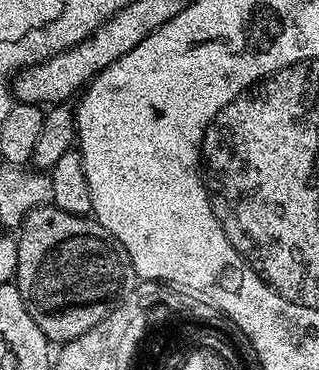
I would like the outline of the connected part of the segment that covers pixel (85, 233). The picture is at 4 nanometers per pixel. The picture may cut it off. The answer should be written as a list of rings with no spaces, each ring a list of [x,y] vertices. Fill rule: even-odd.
[[[53,205],[38,206],[26,213],[26,218],[17,228],[16,238],[18,241],[18,269],[16,272],[16,286],[20,297],[24,297],[24,305],[28,309],[28,313],[32,313],[32,321],[36,321],[36,325],[40,325],[40,329],[44,333],[44,337],[50,340],[51,344],[61,345],[72,341],[76,337],[80,337],[84,333],[88,333],[88,329],[92,329],[96,325],[100,325],[100,321],[104,321],[110,315],[111,311],[123,302],[131,294],[130,291],[136,284],[136,276],[134,267],[130,264],[128,253],[118,244],[116,237],[112,237],[112,233],[108,233],[108,229],[104,229],[98,224],[97,219],[87,217],[85,215],[73,215],[61,211]]]

